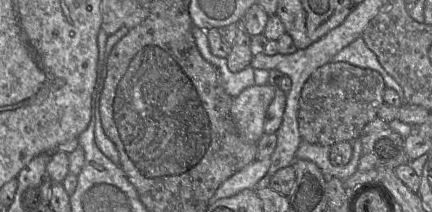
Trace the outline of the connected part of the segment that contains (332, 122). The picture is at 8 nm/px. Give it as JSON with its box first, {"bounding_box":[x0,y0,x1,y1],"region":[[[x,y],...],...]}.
{"bounding_box":[298,62,386,145],"region":[[[330,62],[318,68],[307,79],[301,91],[298,127],[303,142],[333,145],[355,140],[365,125],[378,117],[386,87],[377,71],[347,62]]]}

